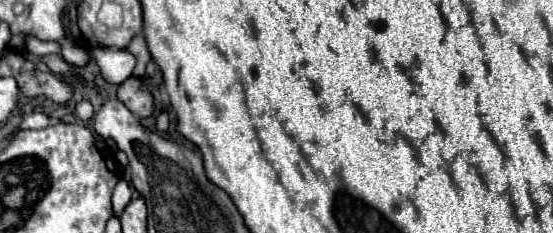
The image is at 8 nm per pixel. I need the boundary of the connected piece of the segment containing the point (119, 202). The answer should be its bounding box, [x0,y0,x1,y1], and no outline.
[112,179,130,217]

